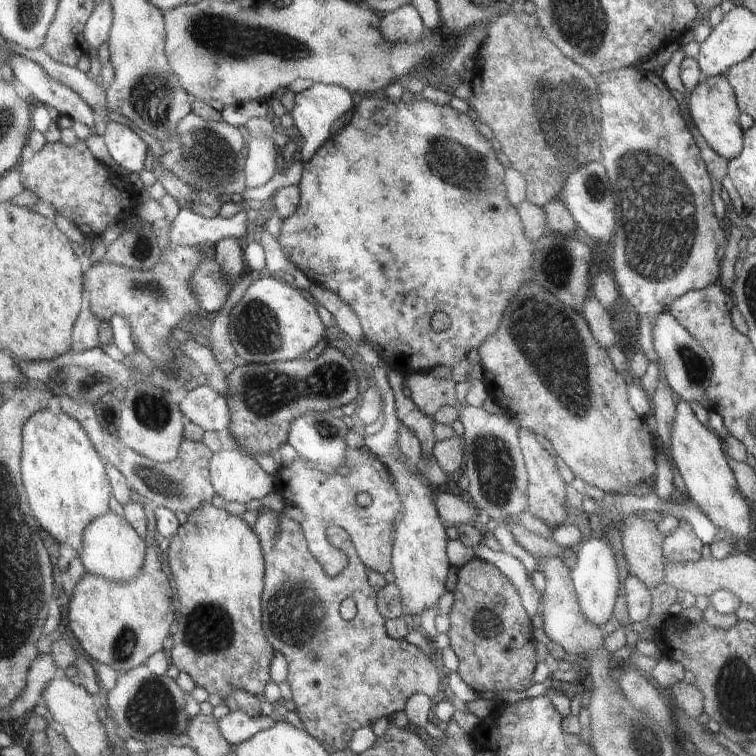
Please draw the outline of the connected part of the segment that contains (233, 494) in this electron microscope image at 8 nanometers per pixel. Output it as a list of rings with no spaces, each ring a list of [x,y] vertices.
[[[222,448],[214,453],[211,470],[214,490],[225,502],[248,504],[276,491],[276,478],[268,476],[256,459],[238,449],[230,452]]]

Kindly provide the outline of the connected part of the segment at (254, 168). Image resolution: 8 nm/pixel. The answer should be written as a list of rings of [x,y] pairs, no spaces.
[[[245,132],[245,167],[246,188],[266,184],[274,175],[278,164],[278,146],[270,136],[254,136]]]

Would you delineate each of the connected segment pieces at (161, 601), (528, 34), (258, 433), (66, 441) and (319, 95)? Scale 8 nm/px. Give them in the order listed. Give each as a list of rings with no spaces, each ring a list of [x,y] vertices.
[[[147,508],[147,515],[149,518],[149,536],[146,540],[149,544],[149,558],[141,576],[131,583],[116,583],[115,581],[87,573],[80,580],[76,590],[74,590],[74,600],[72,600],[70,608],[70,627],[83,648],[92,658],[95,658],[98,662],[113,666],[122,674],[146,665],[146,662],[156,652],[165,652],[165,642],[172,637],[180,609],[176,588],[172,588],[171,577],[168,576],[167,569],[163,567],[163,554],[158,549],[161,537],[157,512],[152,510],[152,508]]]
[[[524,10],[519,13],[502,13],[489,20],[487,27],[488,38],[486,38],[484,46],[479,46],[479,49],[477,50],[478,54],[474,54],[474,65],[467,76],[473,91],[472,96],[467,102],[470,107],[478,112],[480,121],[485,122],[492,129],[495,139],[500,142],[501,148],[504,154],[508,157],[508,160],[510,160],[511,166],[518,170],[518,172],[521,172],[521,175],[524,175],[525,181],[527,182],[527,195],[525,196],[525,200],[533,202],[538,206],[546,207],[561,196],[561,190],[570,173],[578,170],[586,163],[598,161],[598,158],[600,158],[601,118],[600,106],[598,106],[598,96],[596,96],[598,92],[596,92],[596,82],[594,82],[594,78],[592,78],[582,66],[578,66],[574,60],[566,58],[566,56],[558,50],[558,46],[549,39],[549,36],[545,33],[545,30],[540,24],[536,14],[529,14]]]
[[[328,346],[316,358],[316,360],[289,360],[288,362],[242,363],[227,375],[226,384],[228,391],[225,398],[228,400],[229,410],[232,412],[232,420],[229,424],[229,433],[238,449],[254,456],[269,454],[276,456],[281,444],[288,442],[291,423],[306,412],[320,412],[320,410],[332,410],[338,406],[350,406],[354,398],[361,398],[362,378],[358,378],[358,366],[351,362],[350,354],[342,353],[335,347]]]
[[[48,410],[35,414],[24,432],[23,481],[33,515],[37,518],[42,529],[46,530],[59,545],[73,546],[78,552],[85,548],[86,533],[91,523],[107,515],[110,500],[114,496],[113,484],[109,477],[106,460],[97,449],[91,436],[84,430],[84,425],[73,416],[63,412],[54,414]]]
[[[314,83],[310,88],[295,94],[295,104],[290,114],[303,138],[304,145],[302,145],[300,150],[300,159],[304,163],[311,160],[315,152],[329,140],[330,126],[332,126],[332,122],[336,120],[336,116],[340,118],[344,112],[348,112],[348,110],[352,108],[350,93],[351,92],[347,91],[345,87],[338,85]]]

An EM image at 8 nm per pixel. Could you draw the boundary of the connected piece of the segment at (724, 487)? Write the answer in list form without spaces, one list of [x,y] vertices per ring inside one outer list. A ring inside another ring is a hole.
[[[677,399],[676,410],[670,448],[676,469],[684,480],[683,490],[689,495],[694,506],[704,513],[716,528],[731,532],[731,538],[736,545],[743,547],[749,541],[752,510],[750,504],[744,500],[745,495],[742,494],[732,467],[726,462],[722,446],[706,425],[702,428],[702,422],[697,415],[692,414],[689,403]]]

